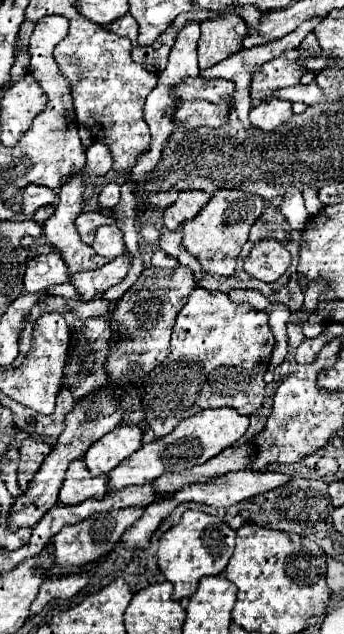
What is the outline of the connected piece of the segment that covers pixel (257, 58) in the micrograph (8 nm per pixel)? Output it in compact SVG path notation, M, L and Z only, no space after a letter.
M313 18L313 20L307 20L303 22L299 28L295 28L289 36L283 36L281 40L275 40L273 44L263 44L261 48L251 48L249 52L235 52L233 56L229 56L227 60L223 60L221 64L215 64L213 68L209 70L201 70L201 76L203 78L223 78L223 80L231 80L235 84L235 112L239 114L239 120L245 124L245 126L251 126L249 122L249 110L251 110L251 104L249 104L249 68L257 68L261 64L265 64L265 60L273 58L273 56L279 56L281 52L287 52L287 50L293 50L293 48L299 48L301 40L313 32L313 28L319 24L321 18Z

